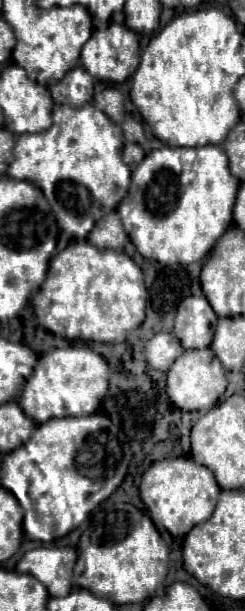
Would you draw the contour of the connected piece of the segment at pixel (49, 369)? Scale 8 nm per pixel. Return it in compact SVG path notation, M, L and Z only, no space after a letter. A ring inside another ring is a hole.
M88 346L56 348L44 354L20 396L20 406L36 422L56 416L86 416L92 414L108 392L108 362Z

